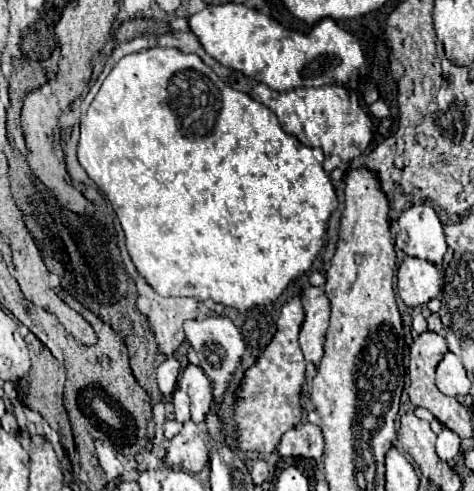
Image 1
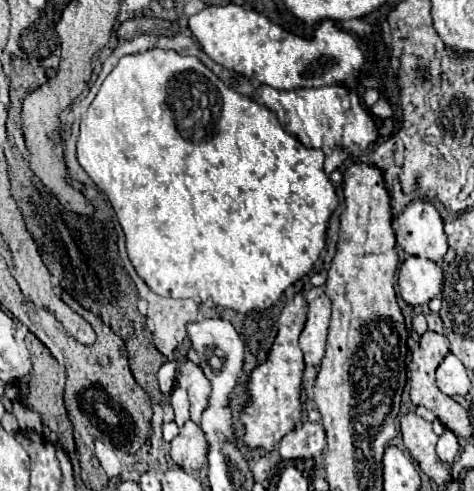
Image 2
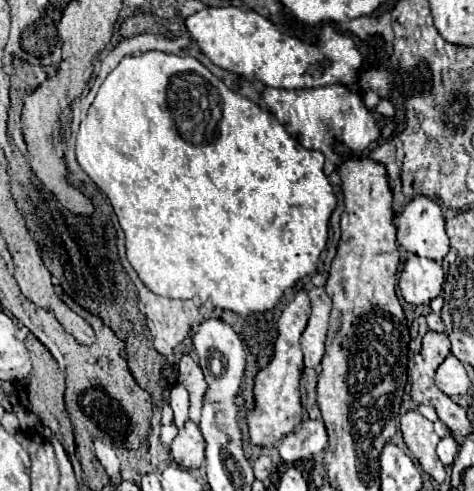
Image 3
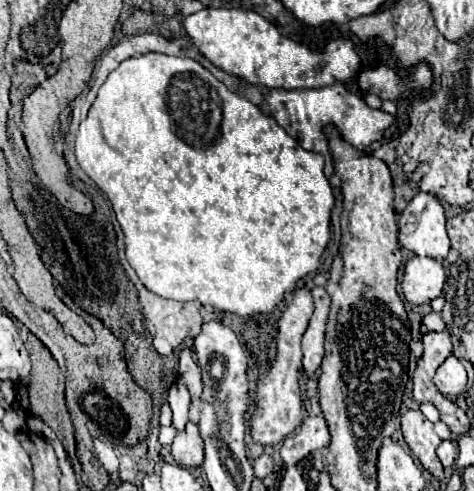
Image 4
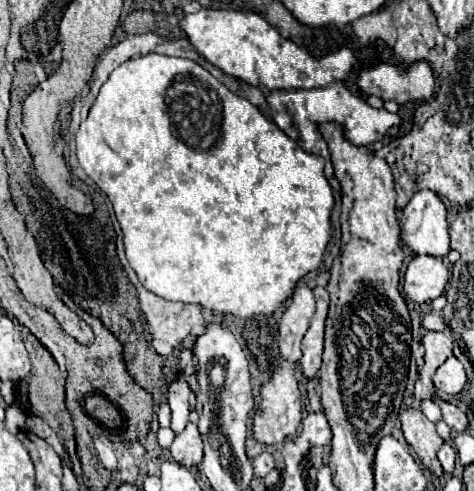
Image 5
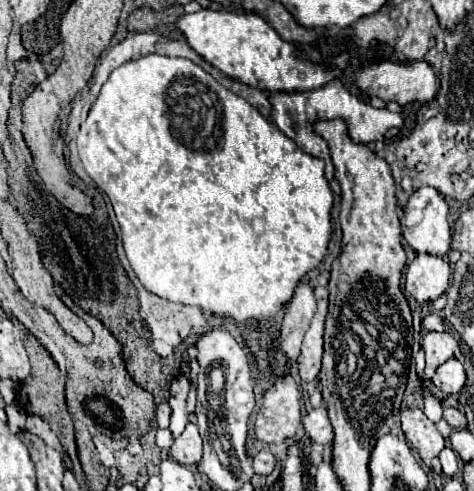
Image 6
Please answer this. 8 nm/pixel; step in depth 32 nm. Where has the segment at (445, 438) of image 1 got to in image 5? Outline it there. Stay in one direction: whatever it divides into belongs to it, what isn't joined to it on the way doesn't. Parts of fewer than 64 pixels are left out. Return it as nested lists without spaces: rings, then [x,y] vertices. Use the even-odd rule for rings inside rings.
[[[448,442],[440,448],[438,458],[442,460],[442,468],[444,468],[444,472],[446,472],[446,474],[452,474],[454,468],[456,468],[456,452],[454,452],[454,448],[452,448]]]

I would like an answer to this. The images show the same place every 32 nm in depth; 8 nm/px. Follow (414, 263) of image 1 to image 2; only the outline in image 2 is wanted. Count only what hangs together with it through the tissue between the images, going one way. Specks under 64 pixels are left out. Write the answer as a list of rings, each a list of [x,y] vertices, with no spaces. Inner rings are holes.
[[[408,256],[400,266],[398,290],[404,302],[410,306],[428,304],[432,298],[440,296],[442,282],[444,282],[442,268],[432,260]]]

